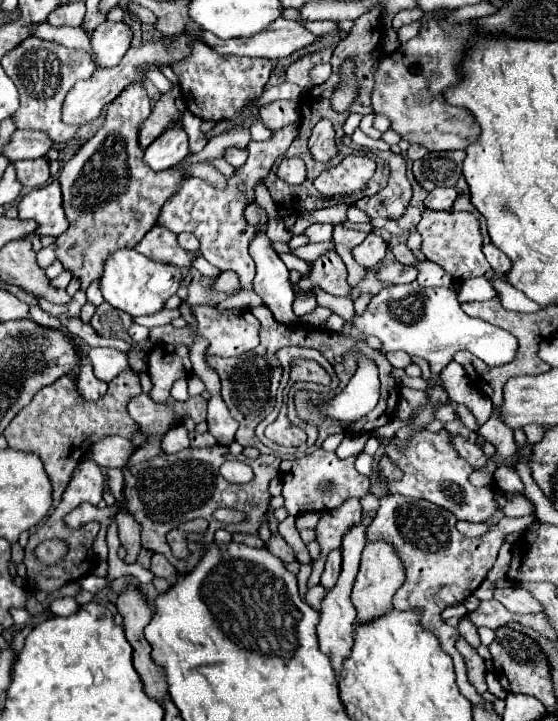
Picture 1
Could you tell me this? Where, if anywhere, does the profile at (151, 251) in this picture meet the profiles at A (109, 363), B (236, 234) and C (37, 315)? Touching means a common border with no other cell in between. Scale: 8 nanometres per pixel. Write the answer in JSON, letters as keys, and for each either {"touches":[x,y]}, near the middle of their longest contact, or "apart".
{"A":"apart","B":{"touches":[168,229]},"C":"apart"}

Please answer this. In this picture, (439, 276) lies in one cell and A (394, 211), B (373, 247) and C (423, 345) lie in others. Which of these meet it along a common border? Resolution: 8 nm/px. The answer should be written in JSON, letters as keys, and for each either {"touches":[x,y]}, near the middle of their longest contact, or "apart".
{"A":"apart","B":"apart","C":{"touches":[435,286]}}

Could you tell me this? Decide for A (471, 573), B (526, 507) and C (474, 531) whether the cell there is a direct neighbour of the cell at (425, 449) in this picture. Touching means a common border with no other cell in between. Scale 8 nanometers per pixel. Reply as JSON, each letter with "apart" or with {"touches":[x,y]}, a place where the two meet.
{"A":{"touches":[428,501]},"B":{"touches":[497,501]},"C":{"touches":[474,522]}}

